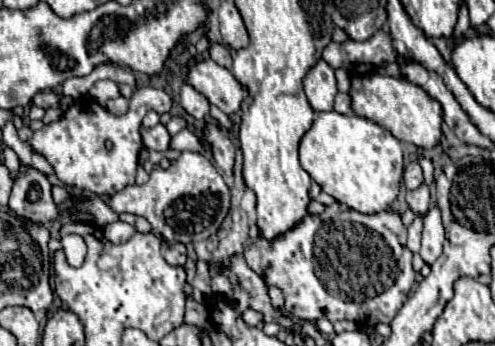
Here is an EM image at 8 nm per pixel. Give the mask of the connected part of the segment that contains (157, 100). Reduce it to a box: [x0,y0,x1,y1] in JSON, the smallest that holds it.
[30,86,172,198]

